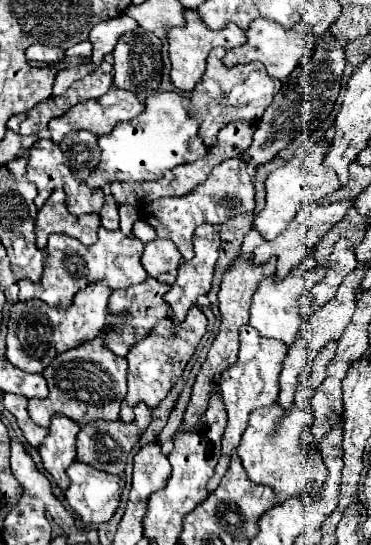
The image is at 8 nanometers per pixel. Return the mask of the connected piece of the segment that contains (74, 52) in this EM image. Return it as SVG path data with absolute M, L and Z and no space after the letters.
M79 42L79 44L75 44L67 50L67 56L83 56L85 64L87 64L89 58L91 58L91 44L89 42Z

